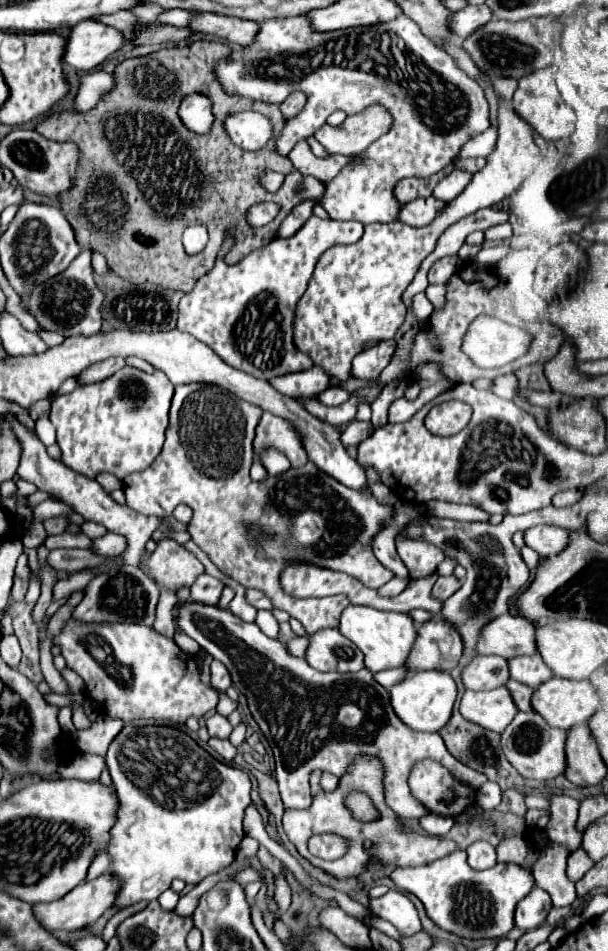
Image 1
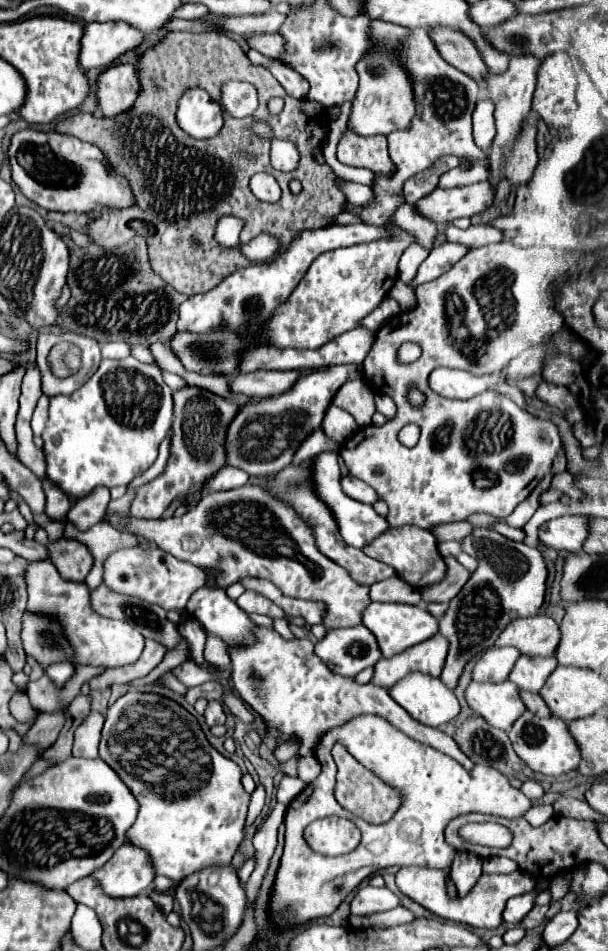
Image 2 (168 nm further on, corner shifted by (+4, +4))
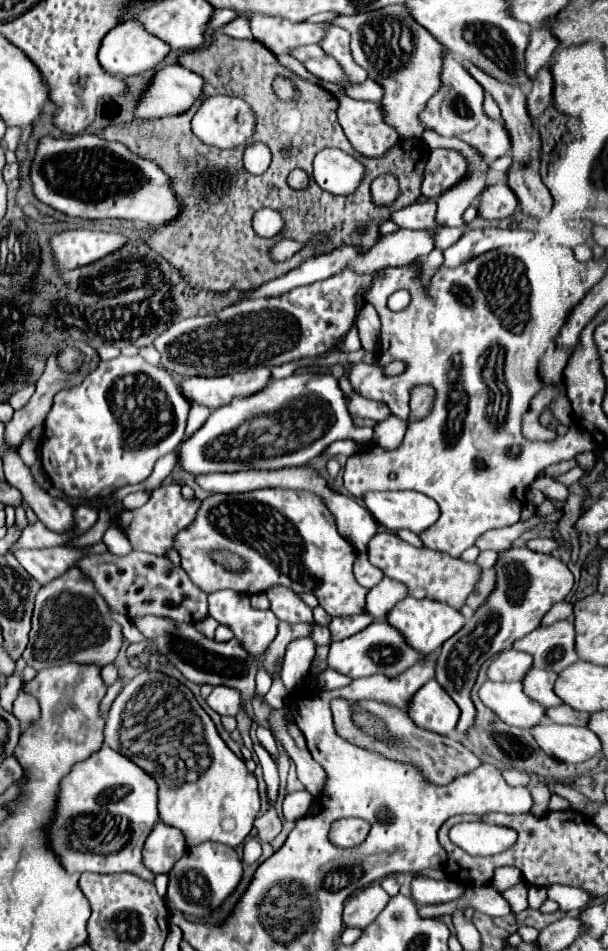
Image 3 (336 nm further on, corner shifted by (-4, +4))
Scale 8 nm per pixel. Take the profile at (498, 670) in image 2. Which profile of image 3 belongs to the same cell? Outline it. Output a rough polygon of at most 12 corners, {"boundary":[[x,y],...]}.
{"boundary":[[504,650],[488,668],[498,682],[524,680],[532,656]]}

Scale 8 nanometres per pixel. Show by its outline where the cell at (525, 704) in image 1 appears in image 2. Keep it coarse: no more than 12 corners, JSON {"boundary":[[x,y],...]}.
{"boundary":[[522,692],[524,706],[536,716],[550,716],[548,706],[538,694]]}

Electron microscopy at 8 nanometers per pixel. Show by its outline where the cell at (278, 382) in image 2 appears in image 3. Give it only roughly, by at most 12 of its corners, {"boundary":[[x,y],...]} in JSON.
{"boundary":[[268,368],[182,380],[188,400],[216,410],[268,384]]}

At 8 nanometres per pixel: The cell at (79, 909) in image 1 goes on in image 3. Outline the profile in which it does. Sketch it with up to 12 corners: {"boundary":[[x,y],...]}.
{"boundary":[[158,822],[144,844],[144,864],[166,874],[184,854],[184,834]]}

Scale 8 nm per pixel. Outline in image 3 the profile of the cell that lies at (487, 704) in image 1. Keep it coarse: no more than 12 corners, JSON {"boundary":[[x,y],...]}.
{"boundary":[[492,682],[480,698],[506,724],[534,728],[546,708],[520,682]]}

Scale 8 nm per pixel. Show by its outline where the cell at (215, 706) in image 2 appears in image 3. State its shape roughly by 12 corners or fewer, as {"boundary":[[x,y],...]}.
{"boundary":[[214,686],[206,704],[220,716],[236,716],[240,692]]}

